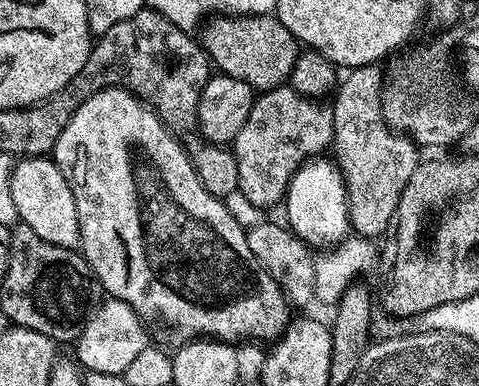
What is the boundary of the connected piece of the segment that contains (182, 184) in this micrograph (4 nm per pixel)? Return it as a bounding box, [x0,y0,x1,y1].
[51,87,291,347]

